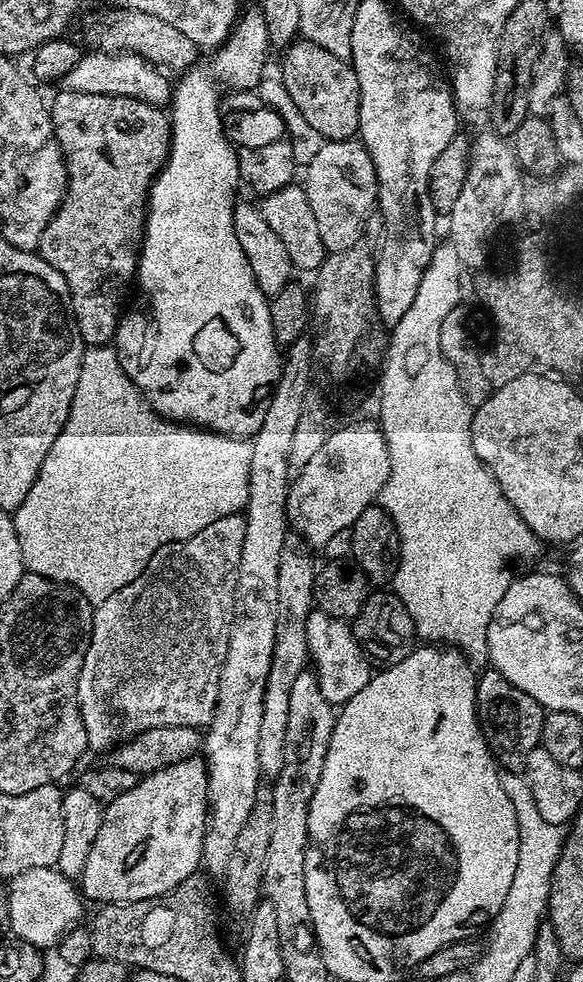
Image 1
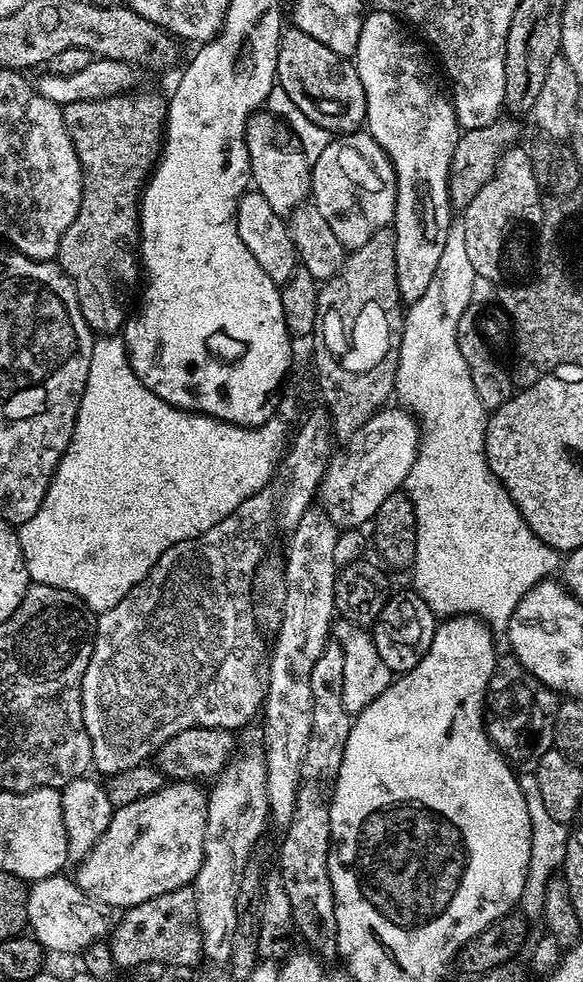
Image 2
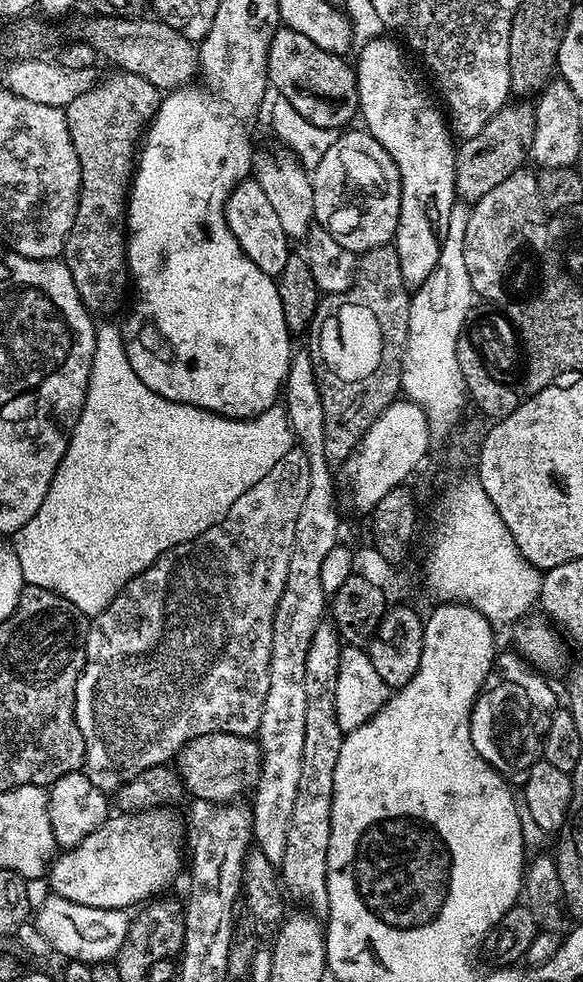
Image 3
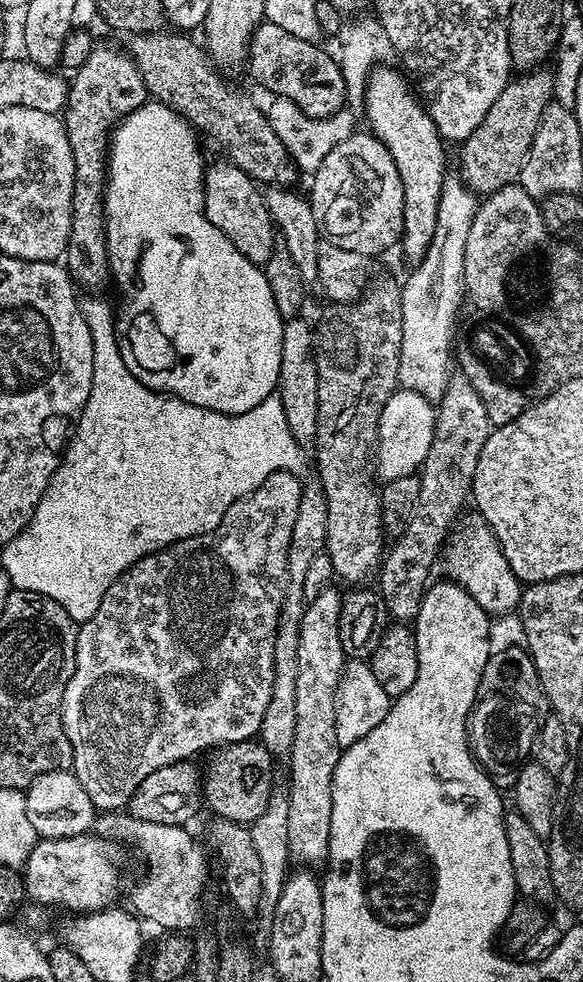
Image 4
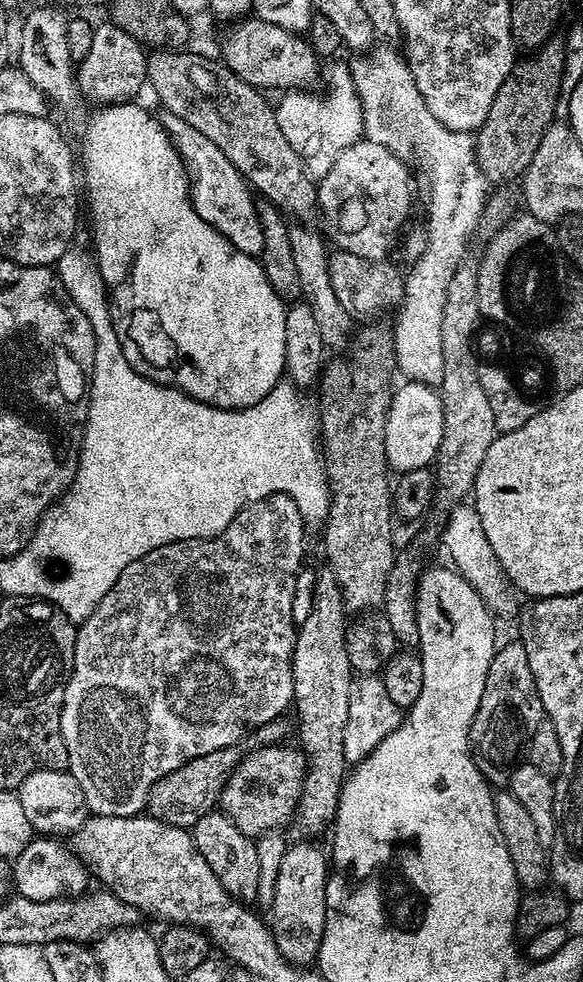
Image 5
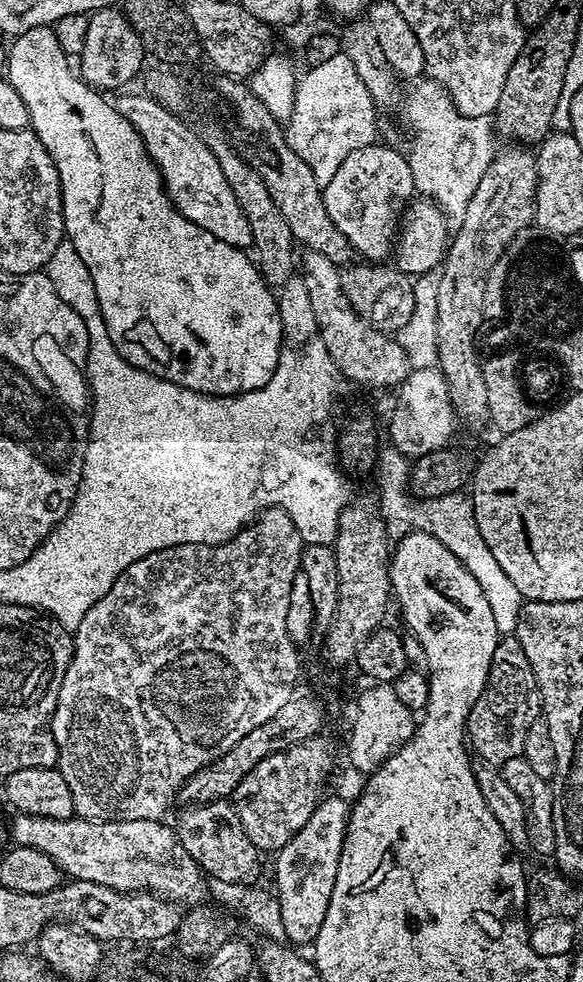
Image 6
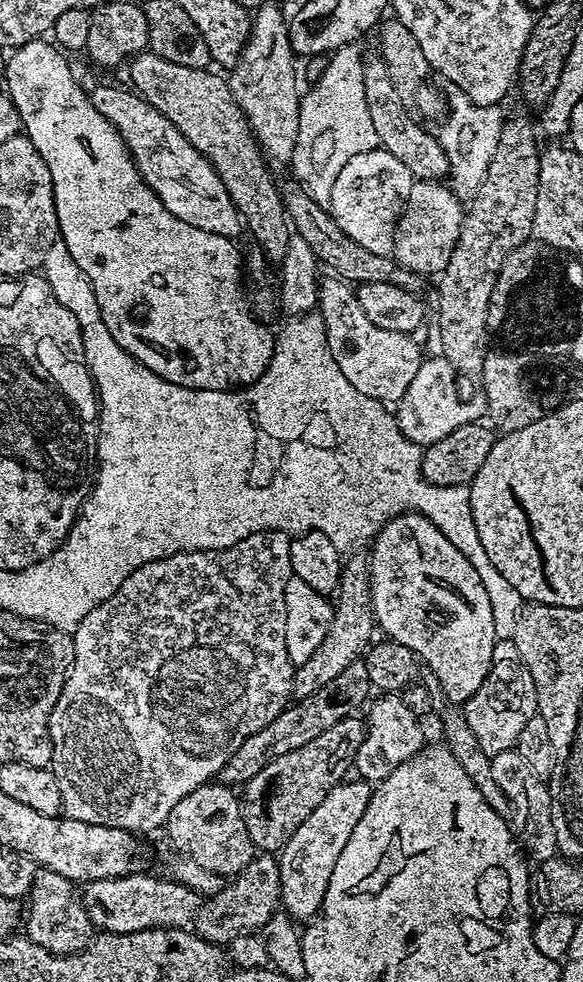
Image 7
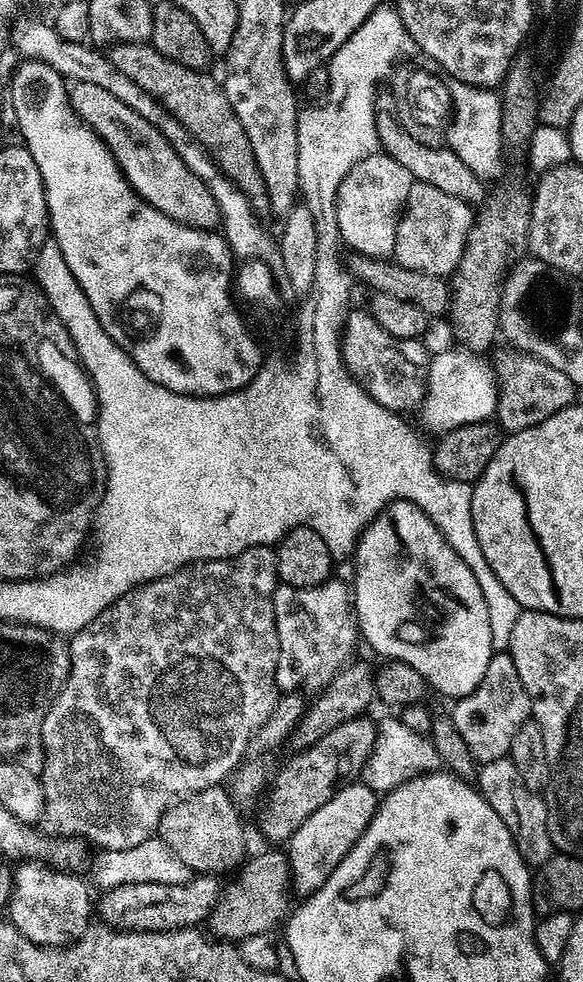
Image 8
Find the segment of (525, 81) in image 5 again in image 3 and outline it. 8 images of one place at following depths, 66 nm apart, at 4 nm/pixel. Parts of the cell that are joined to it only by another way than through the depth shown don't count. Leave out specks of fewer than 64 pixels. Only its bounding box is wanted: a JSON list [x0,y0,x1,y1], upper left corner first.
[454,102,536,202]

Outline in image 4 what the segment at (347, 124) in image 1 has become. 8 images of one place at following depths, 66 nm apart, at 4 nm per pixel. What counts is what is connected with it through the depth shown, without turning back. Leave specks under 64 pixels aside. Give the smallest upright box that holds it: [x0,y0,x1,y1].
[246,22,349,120]

